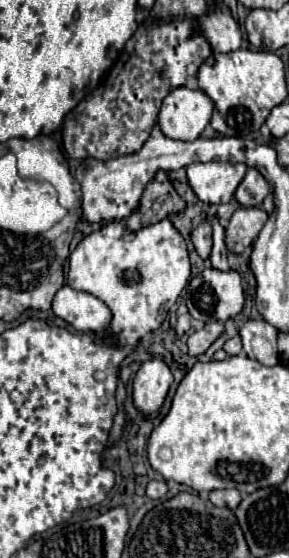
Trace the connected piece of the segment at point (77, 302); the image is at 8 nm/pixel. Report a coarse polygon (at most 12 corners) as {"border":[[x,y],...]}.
{"border":[[64,284],[52,312],[78,332],[102,334],[112,314],[92,294]]}

